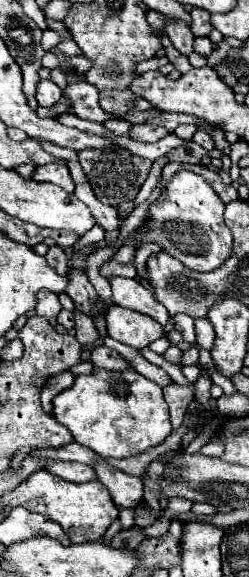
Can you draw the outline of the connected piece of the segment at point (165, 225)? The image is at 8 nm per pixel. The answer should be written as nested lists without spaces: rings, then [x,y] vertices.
[[[181,169],[167,181],[161,197],[149,207],[147,219],[151,225],[137,227],[125,239],[125,245],[133,245],[137,249],[141,243],[157,243],[161,251],[179,259],[185,267],[195,271],[213,271],[229,259],[233,245],[233,235],[223,221],[223,211],[225,205],[213,187],[193,171]]]

